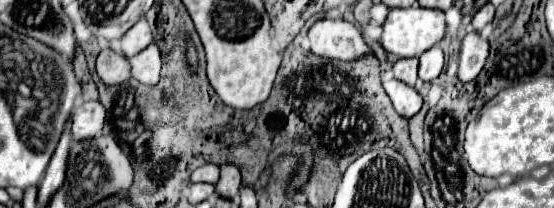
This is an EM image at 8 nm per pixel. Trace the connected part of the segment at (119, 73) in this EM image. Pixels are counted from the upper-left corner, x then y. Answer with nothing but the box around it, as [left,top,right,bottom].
[96,48,130,86]

